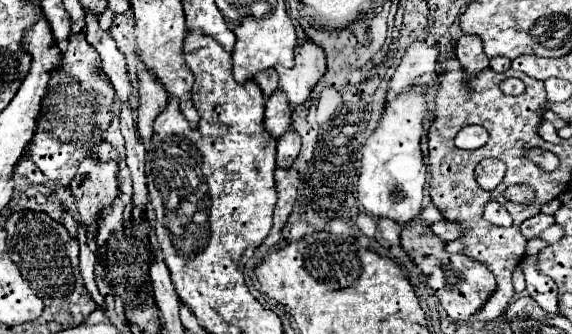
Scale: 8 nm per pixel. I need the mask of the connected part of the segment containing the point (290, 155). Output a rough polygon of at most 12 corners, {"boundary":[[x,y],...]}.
{"boundary":[[300,136],[278,138],[278,166],[290,168],[300,152]]}

